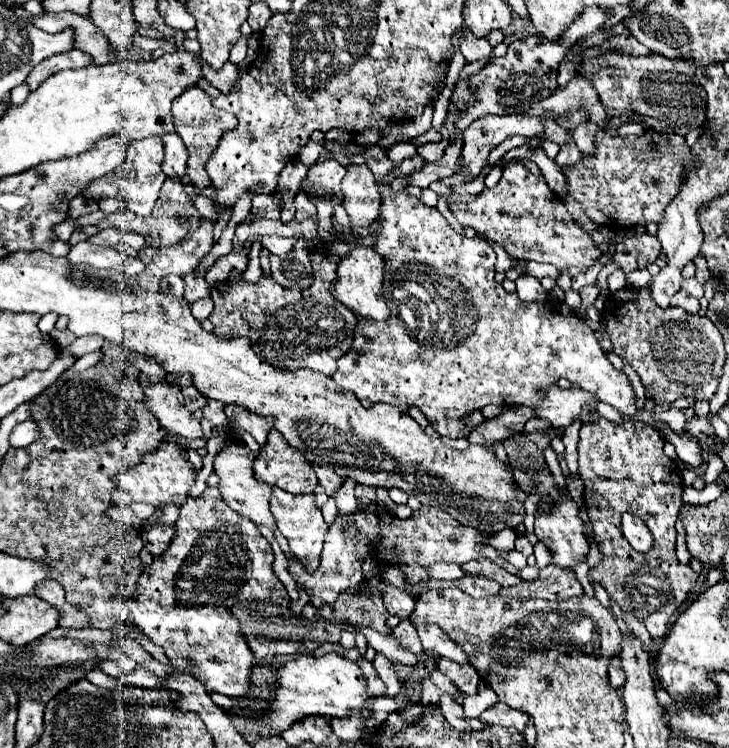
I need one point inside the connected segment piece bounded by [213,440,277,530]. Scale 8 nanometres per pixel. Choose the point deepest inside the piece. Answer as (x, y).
(234, 464)

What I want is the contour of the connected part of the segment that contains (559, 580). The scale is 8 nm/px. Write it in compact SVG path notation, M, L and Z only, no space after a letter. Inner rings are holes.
M547 566L541 570L539 578L533 582L521 582L511 588L501 588L501 596L517 598L543 598L543 600L567 600L583 596L583 588L575 578L573 570L563 570L561 566Z

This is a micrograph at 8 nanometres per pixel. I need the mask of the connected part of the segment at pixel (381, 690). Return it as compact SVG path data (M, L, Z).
M361 658L361 670L363 670L363 674L367 674L367 690L371 690L371 694L375 694L375 696L385 696L387 686L377 676L377 670L373 668L373 664L367 662L365 658Z

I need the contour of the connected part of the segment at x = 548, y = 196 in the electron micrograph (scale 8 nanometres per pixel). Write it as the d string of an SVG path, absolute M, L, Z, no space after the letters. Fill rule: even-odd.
M519 160L505 162L501 172L503 172L503 176L497 182L497 186L495 188L485 188L479 194L479 198L473 200L471 204L451 204L451 212L455 214L455 218L463 226L471 226L477 234L483 234L487 240L501 244L513 258L549 262L549 264L555 264L559 270L567 270L571 266L579 266L581 270L585 270L587 266L591 266L601 256L601 252L595 248L591 236L587 232L583 232L581 226L569 216L565 204L547 186L547 182L541 174L535 176Z

